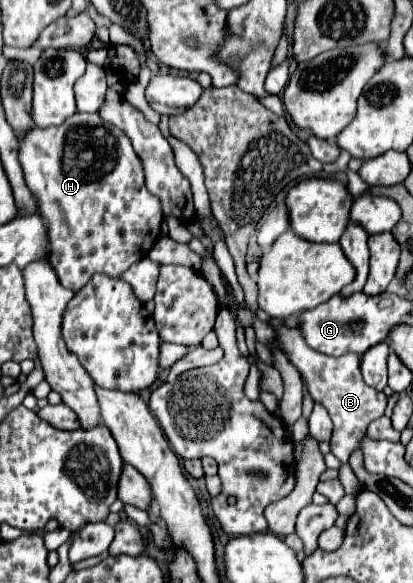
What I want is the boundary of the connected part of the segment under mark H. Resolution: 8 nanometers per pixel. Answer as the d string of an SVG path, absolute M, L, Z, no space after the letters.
M74 113L58 127L34 127L20 139L20 163L48 227L52 247L50 263L66 289L76 293L94 273L120 277L134 261L146 257L160 237L162 207L158 197L150 195L144 185L140 159L136 157L130 139L114 125L102 121L98 113Z

